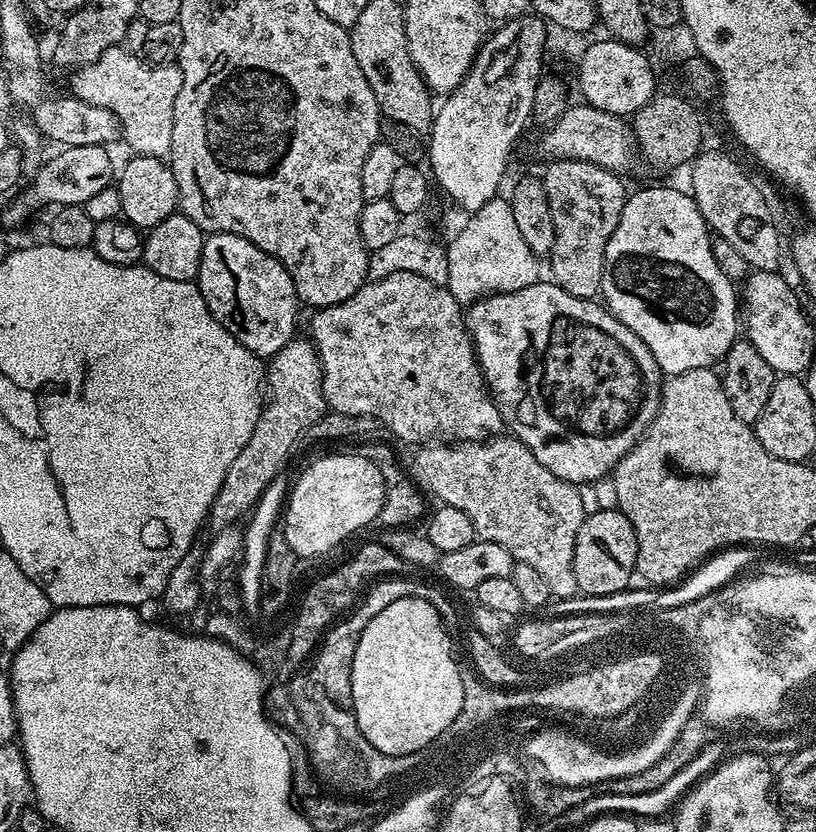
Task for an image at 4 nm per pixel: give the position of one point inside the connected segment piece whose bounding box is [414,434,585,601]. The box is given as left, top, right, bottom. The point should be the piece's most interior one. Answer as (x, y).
(510, 498)

